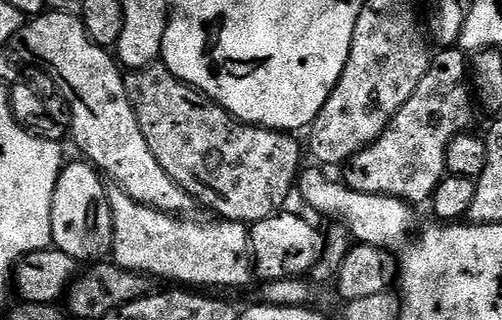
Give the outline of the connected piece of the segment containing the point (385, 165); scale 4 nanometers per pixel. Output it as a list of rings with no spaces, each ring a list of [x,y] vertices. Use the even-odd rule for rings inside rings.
[[[444,46],[439,51],[437,56],[435,53],[429,59],[426,74],[422,82],[418,82],[418,90],[414,90],[414,94],[406,98],[406,102],[400,107],[398,114],[394,114],[386,130],[382,130],[380,137],[370,146],[352,157],[346,168],[348,173],[342,176],[342,182],[349,192],[393,196],[413,206],[419,206],[423,200],[424,203],[431,201],[432,192],[446,175],[444,163],[450,142],[454,137],[471,129],[468,127],[472,124],[472,100],[474,104],[474,92],[470,87],[469,57],[456,46]]]

